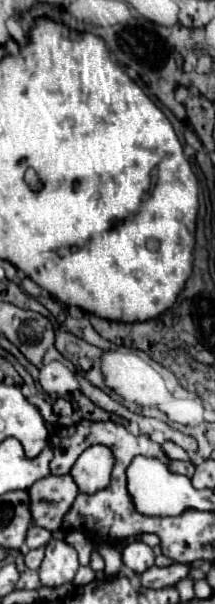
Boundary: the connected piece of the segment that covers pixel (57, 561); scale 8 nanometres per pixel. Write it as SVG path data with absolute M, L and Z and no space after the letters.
M51 539L47 543L45 559L39 567L41 585L59 587L63 583L71 583L79 569L77 551L65 539Z

